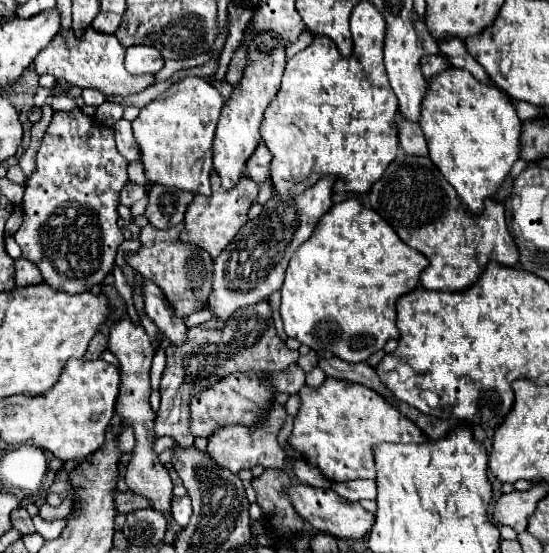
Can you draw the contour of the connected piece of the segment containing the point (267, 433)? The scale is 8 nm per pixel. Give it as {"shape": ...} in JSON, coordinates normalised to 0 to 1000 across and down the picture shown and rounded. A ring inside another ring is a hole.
{"shape":[[[503,727],[495,731],[492,745],[488,745],[488,756],[481,759],[485,767],[477,770],[463,770],[459,781],[452,785],[452,774],[444,770],[412,770],[397,781],[390,781],[383,792],[379,792],[379,807],[375,807],[375,821],[393,835],[401,839],[404,846],[434,857],[437,850],[455,850],[463,843],[477,843],[477,846],[514,846],[521,850],[525,846],[525,825],[517,814],[510,814],[510,803],[503,796],[506,788],[506,778],[514,774],[521,759],[521,741],[517,734],[506,734]]]}

